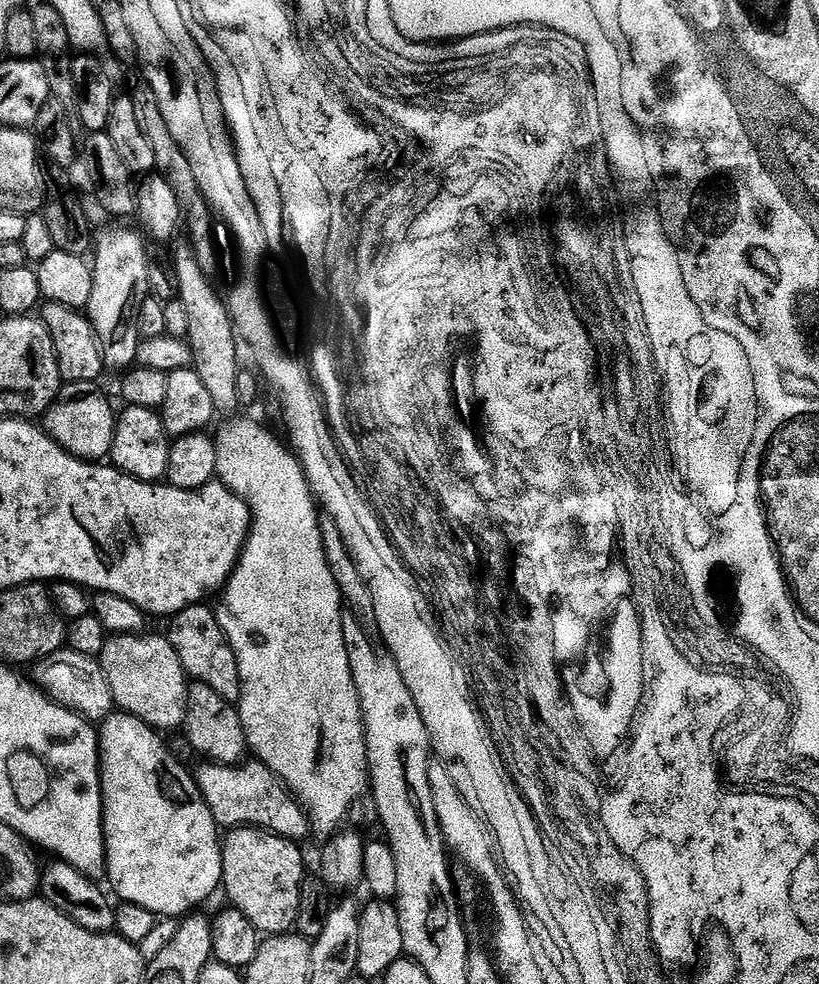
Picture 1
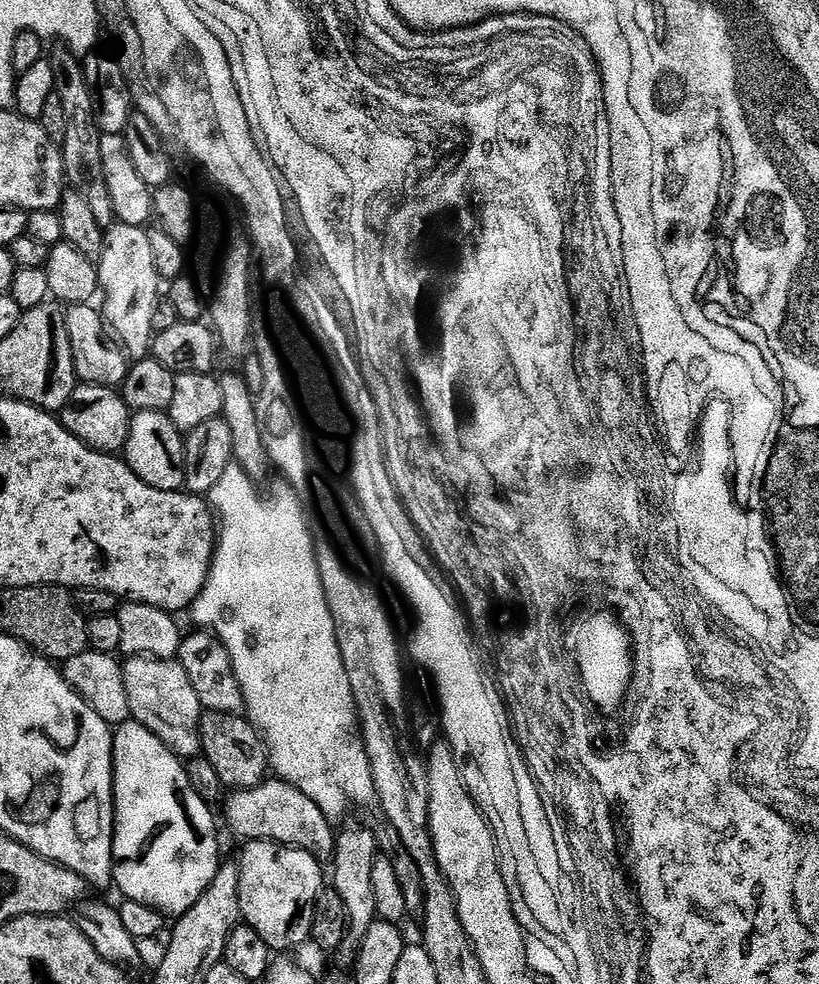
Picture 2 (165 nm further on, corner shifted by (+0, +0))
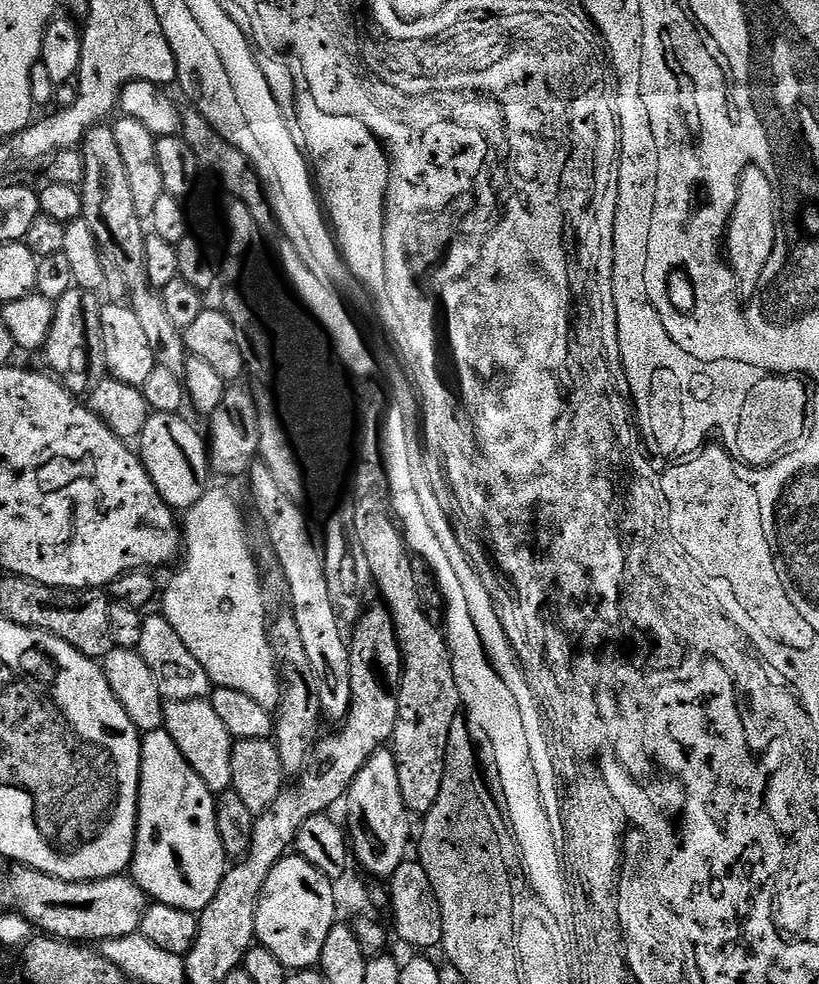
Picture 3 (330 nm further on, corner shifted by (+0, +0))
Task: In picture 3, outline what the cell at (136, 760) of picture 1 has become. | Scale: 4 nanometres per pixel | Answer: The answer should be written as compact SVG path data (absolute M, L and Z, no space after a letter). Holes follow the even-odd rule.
M163 728L143 733L140 742L140 802L131 879L155 903L201 913L211 902L226 871L226 855L215 822L217 797L186 762Z

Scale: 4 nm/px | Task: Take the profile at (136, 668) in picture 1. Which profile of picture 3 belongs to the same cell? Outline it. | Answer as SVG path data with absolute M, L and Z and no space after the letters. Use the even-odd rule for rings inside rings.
M169 700L164 705L165 732L174 738L186 762L202 778L213 794L227 792L232 787L232 745L234 738L222 726L214 706L207 700Z

